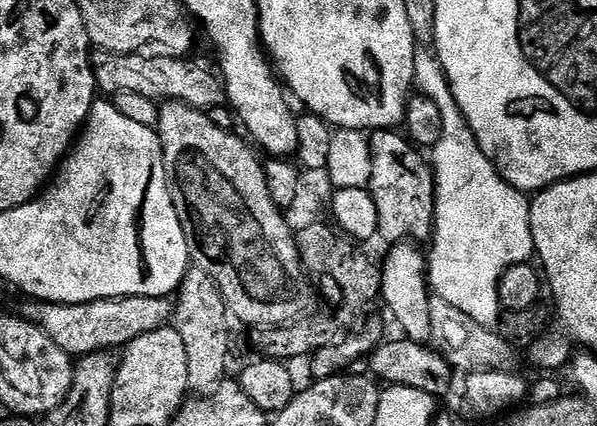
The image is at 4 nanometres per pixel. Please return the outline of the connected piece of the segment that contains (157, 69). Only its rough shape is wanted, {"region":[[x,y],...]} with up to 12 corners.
{"region":[[93,54],[103,94],[203,111],[226,105],[217,72],[186,57]]}

